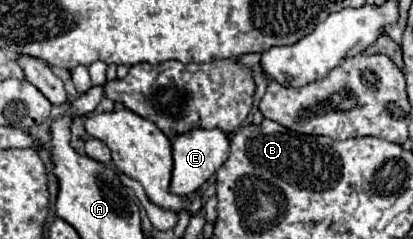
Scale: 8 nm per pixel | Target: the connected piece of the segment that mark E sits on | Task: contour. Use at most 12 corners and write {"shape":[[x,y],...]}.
{"shape":[[194,128],[172,142],[170,192],[196,192],[226,162],[230,140]]}

